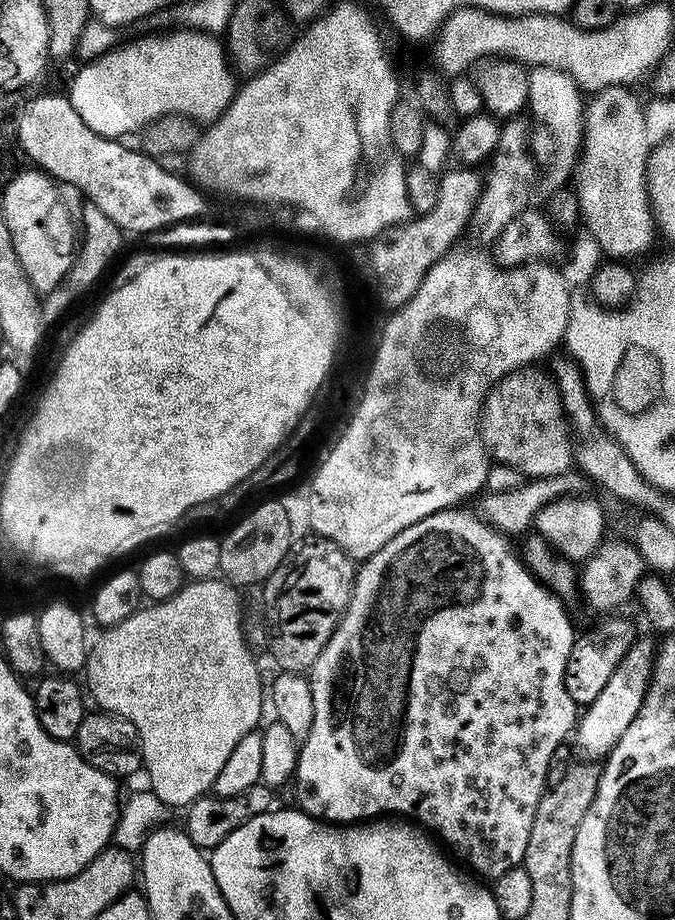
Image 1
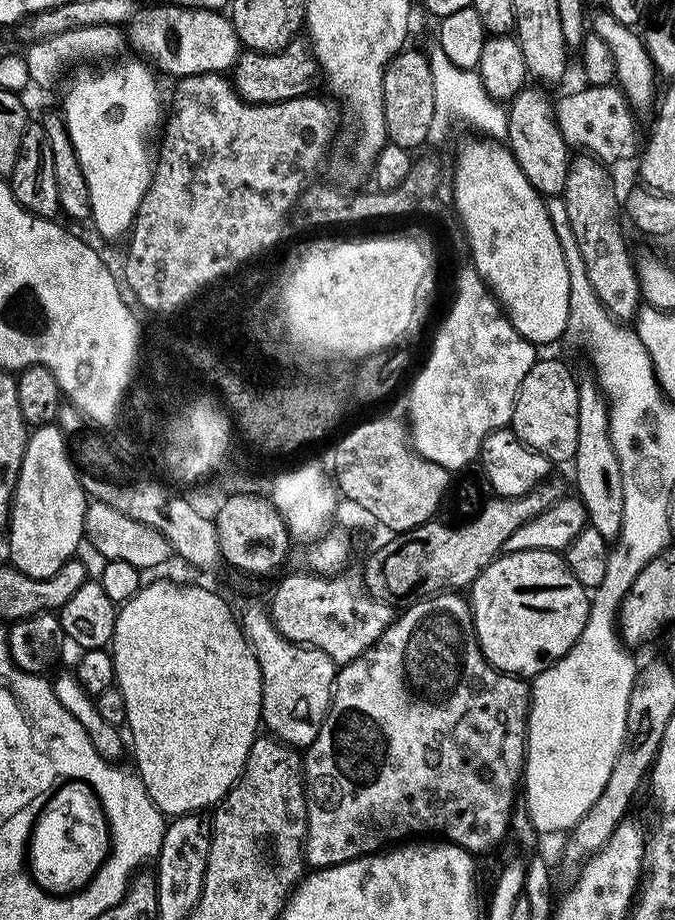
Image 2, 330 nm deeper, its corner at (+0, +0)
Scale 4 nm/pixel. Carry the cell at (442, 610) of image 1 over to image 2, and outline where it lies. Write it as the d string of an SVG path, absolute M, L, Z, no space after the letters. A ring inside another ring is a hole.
M445 590L435 594L425 595L425 600L420 600L417 604L412 604L404 613L397 615L393 619L392 625L383 632L376 640L372 647L367 648L361 656L354 658L350 663L343 665L336 673L336 683L332 690L332 704L328 707L326 718L322 722L322 726L318 730L318 738L314 738L314 742L302 756L302 771L304 774L304 797L308 799L308 833L304 839L304 859L313 869L329 868L335 864L344 864L348 860L356 860L360 856L370 856L381 850L387 849L389 846L395 845L397 842L407 841L409 838L416 838L419 832L429 832L429 837L443 838L445 841L457 844L460 848L465 848L467 852L479 854L479 852L488 852L491 848L496 848L503 842L504 836L509 835L511 826L512 810L518 801L518 789L522 784L524 774L524 756L528 753L528 705L530 703L530 688L521 677L509 676L507 672L500 672L497 668L493 668L488 660L482 654L480 643L476 641L476 632L472 629L472 606L467 599L464 600L459 591Z

